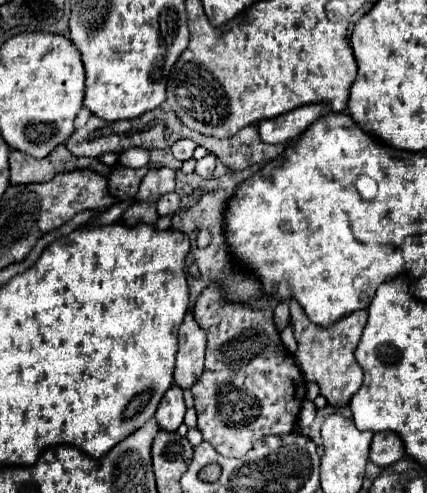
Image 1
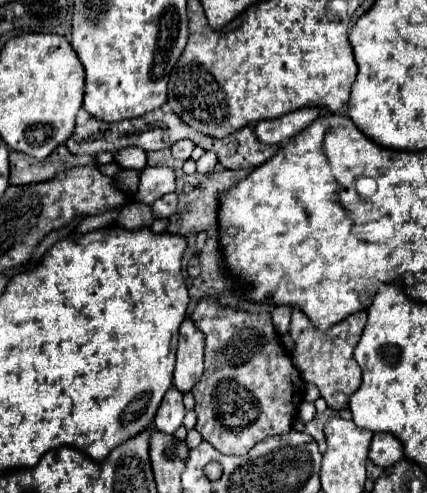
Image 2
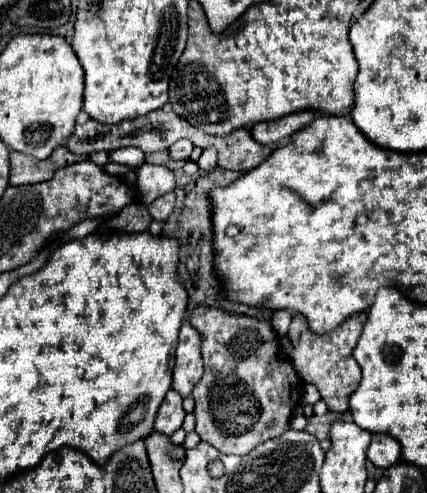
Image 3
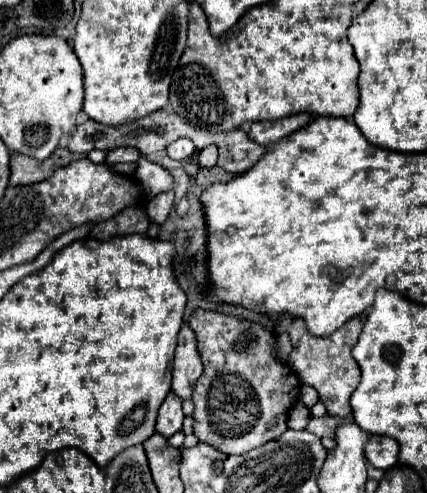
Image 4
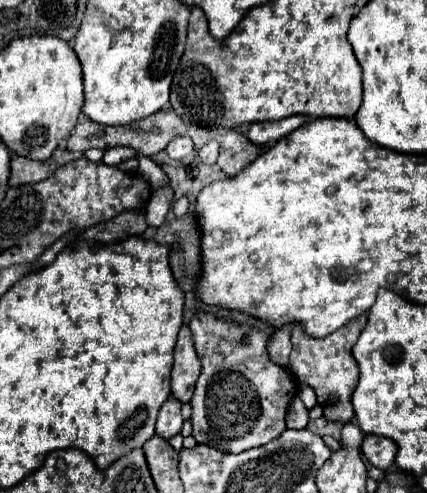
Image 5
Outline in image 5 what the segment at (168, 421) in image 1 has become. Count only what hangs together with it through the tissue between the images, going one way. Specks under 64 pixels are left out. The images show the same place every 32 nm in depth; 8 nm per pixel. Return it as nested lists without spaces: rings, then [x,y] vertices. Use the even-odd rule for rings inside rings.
[[[170,396],[160,412],[158,412],[158,422],[156,422],[156,434],[162,436],[164,440],[170,440],[172,436],[176,436],[182,430],[182,412],[180,412],[180,400],[176,400],[174,396]]]

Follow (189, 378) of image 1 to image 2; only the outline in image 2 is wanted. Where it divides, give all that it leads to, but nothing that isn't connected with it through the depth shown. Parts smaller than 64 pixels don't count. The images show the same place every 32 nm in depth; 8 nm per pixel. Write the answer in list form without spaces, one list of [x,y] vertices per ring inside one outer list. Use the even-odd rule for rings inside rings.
[[[186,318],[180,326],[180,344],[176,352],[174,386],[180,392],[188,392],[204,372],[204,332]]]

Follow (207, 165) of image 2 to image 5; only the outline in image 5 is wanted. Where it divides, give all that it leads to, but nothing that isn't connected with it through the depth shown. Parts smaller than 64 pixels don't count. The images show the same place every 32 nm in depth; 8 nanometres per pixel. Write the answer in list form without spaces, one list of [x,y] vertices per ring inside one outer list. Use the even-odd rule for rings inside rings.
[[[210,142],[210,144],[206,144],[204,148],[200,148],[198,150],[198,160],[202,162],[202,164],[216,164],[216,158],[218,158],[218,144],[216,142]]]

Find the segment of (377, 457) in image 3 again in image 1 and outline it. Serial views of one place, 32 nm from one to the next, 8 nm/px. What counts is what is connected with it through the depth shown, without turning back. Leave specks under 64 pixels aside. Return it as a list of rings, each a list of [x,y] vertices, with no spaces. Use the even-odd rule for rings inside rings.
[[[376,432],[370,444],[370,460],[380,466],[386,468],[398,460],[402,460],[406,456],[404,452],[404,442],[400,442],[400,436],[396,436],[394,432]]]

